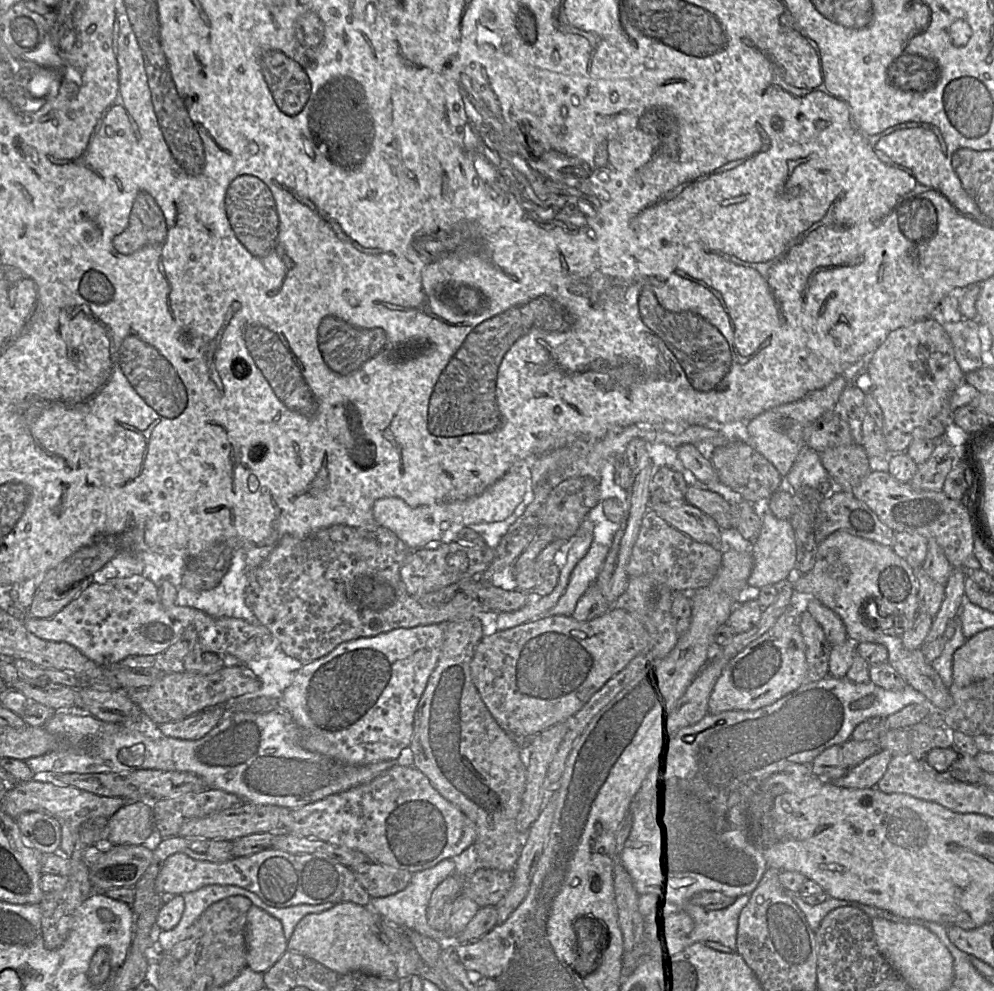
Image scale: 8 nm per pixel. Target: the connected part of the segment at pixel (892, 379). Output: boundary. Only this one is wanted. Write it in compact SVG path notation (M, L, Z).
M926 319L891 332L873 353L866 372L872 382L870 393L883 412L883 436L890 455L906 452L914 439L944 438L946 427L954 420L951 399L965 374L955 359L952 341L939 322Z

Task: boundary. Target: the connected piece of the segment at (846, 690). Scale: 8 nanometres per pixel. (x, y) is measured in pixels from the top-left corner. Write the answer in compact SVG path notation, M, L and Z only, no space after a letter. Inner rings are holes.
M827 676L826 678L816 682L803 683L798 689L785 695L771 705L754 711L728 710L715 715L707 714L696 724L679 730L677 732L676 740L680 743L680 752L670 753L670 744L663 749L663 752L659 755L653 769L644 780L641 788L633 798L629 807L629 813L632 816L632 826L630 834L619 857L631 877L637 893L639 895L654 895L657 899L657 904L659 902L683 903L684 911L693 918L695 923L694 929L688 935L689 945L695 942L705 942L707 940L711 940L719 942L735 951L739 914L743 907L747 904L749 894L757 887L764 872L768 868L763 853L749 840L745 830L746 810L763 783L770 776L780 772L800 774L803 776L815 776L812 772L813 760L827 748L835 745L842 745L846 741L850 740L856 726L863 721L873 717L887 717L902 710L908 705L920 705L927 703L927 698L908 684L901 690L890 691L878 687L870 681L866 683L854 683L846 678L834 678ZM704 890L719 891L725 895L737 898L731 905L723 909L707 909L689 902L689 899L693 895Z

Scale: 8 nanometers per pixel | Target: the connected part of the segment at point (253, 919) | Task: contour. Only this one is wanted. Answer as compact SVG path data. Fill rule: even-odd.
M251 906L244 929L246 967L264 974L287 951L281 923Z

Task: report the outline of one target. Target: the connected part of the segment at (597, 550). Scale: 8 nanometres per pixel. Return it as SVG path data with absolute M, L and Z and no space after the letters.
M592 542L585 556L576 564L564 593L548 611L548 616L571 616L578 600L592 586L606 558L608 547Z

